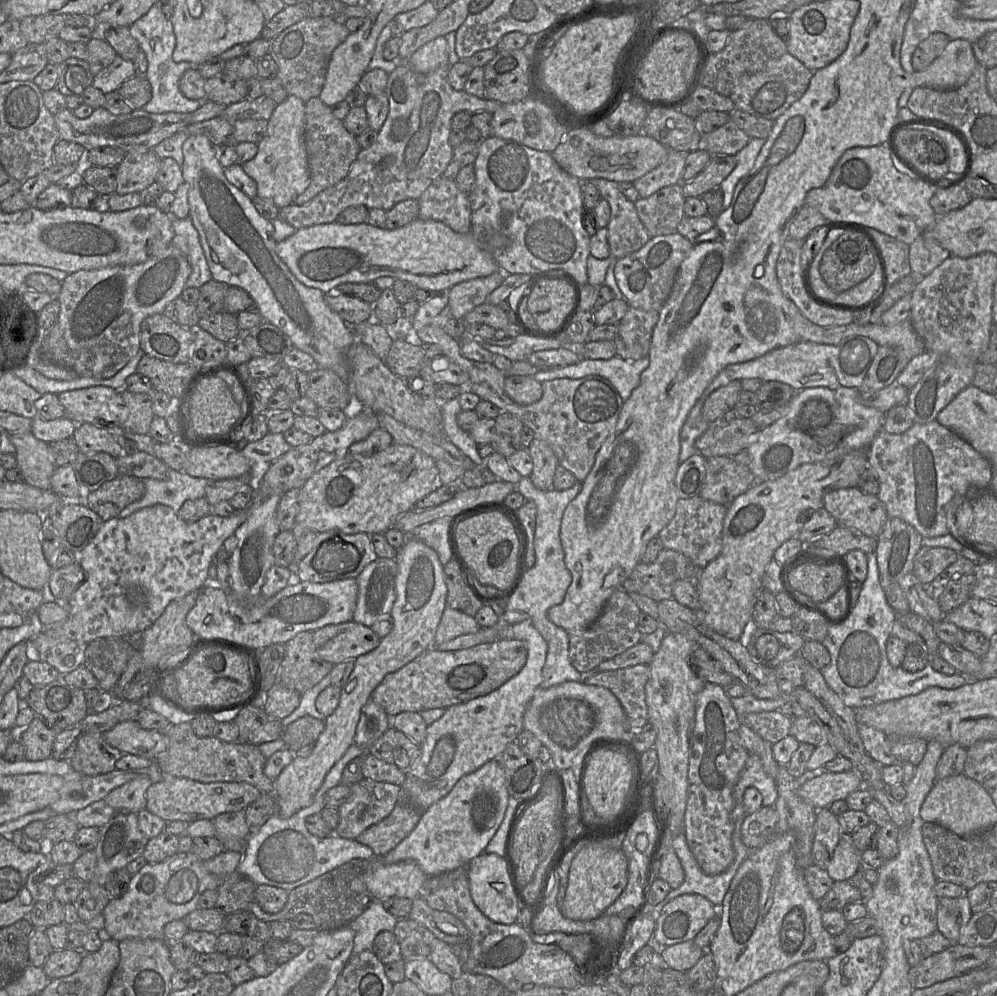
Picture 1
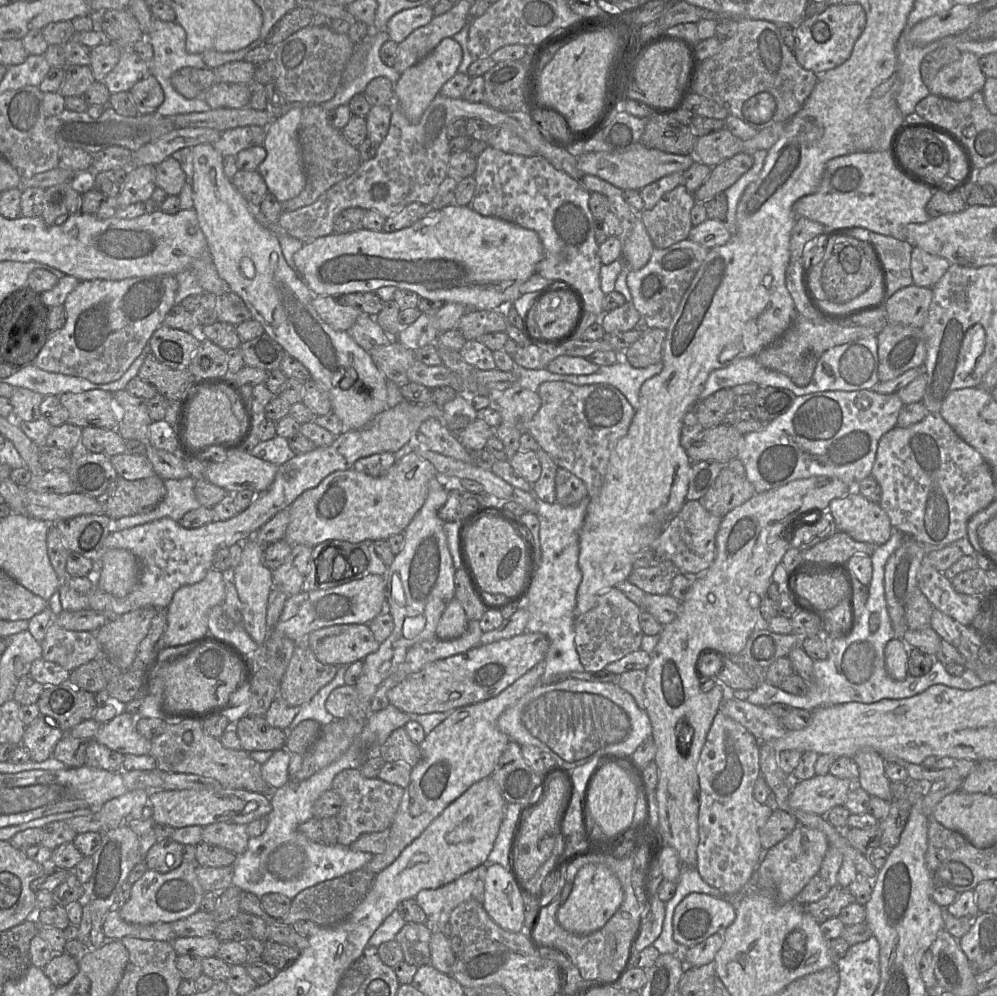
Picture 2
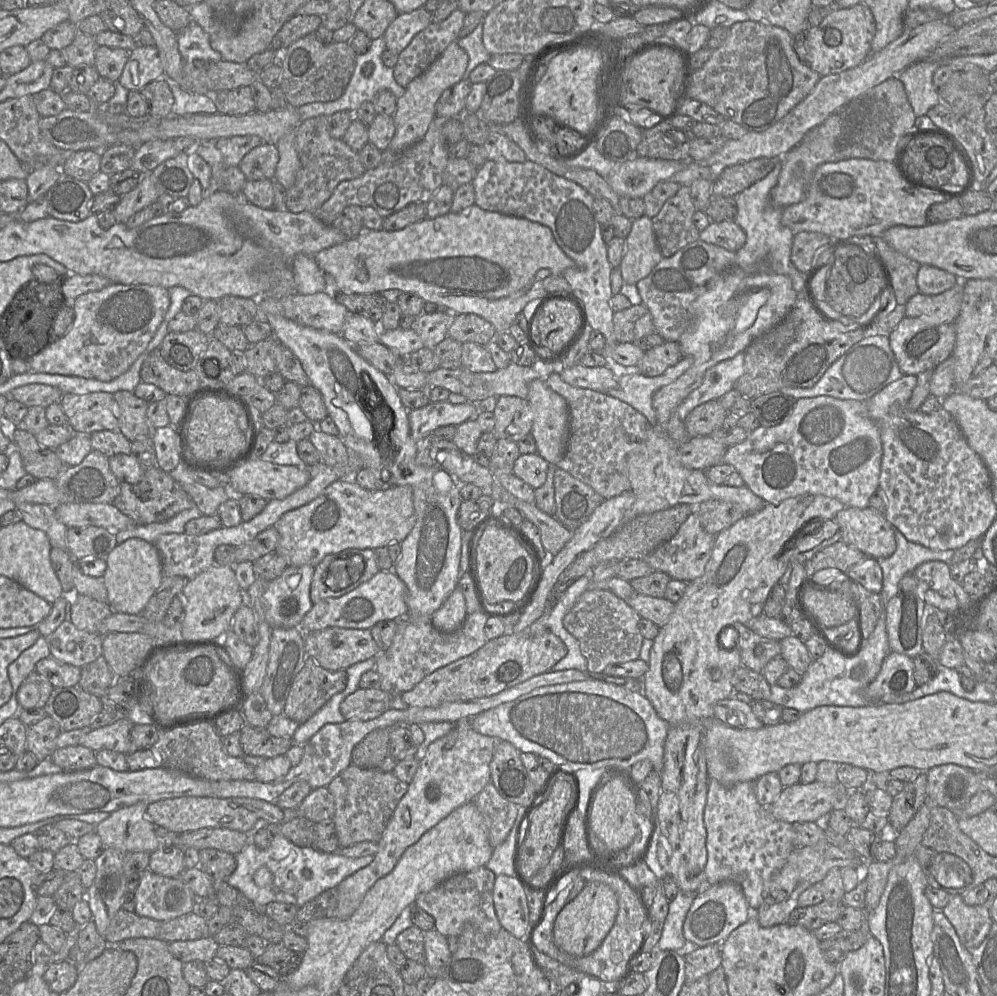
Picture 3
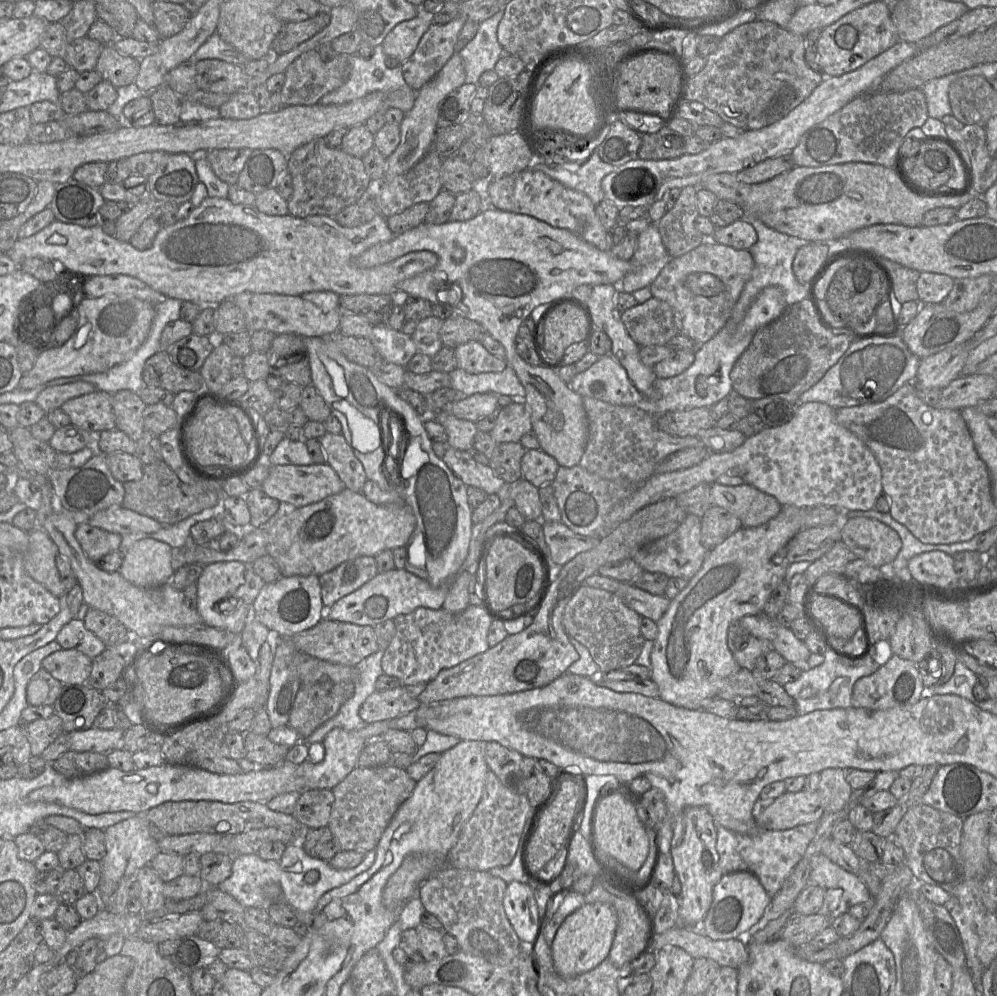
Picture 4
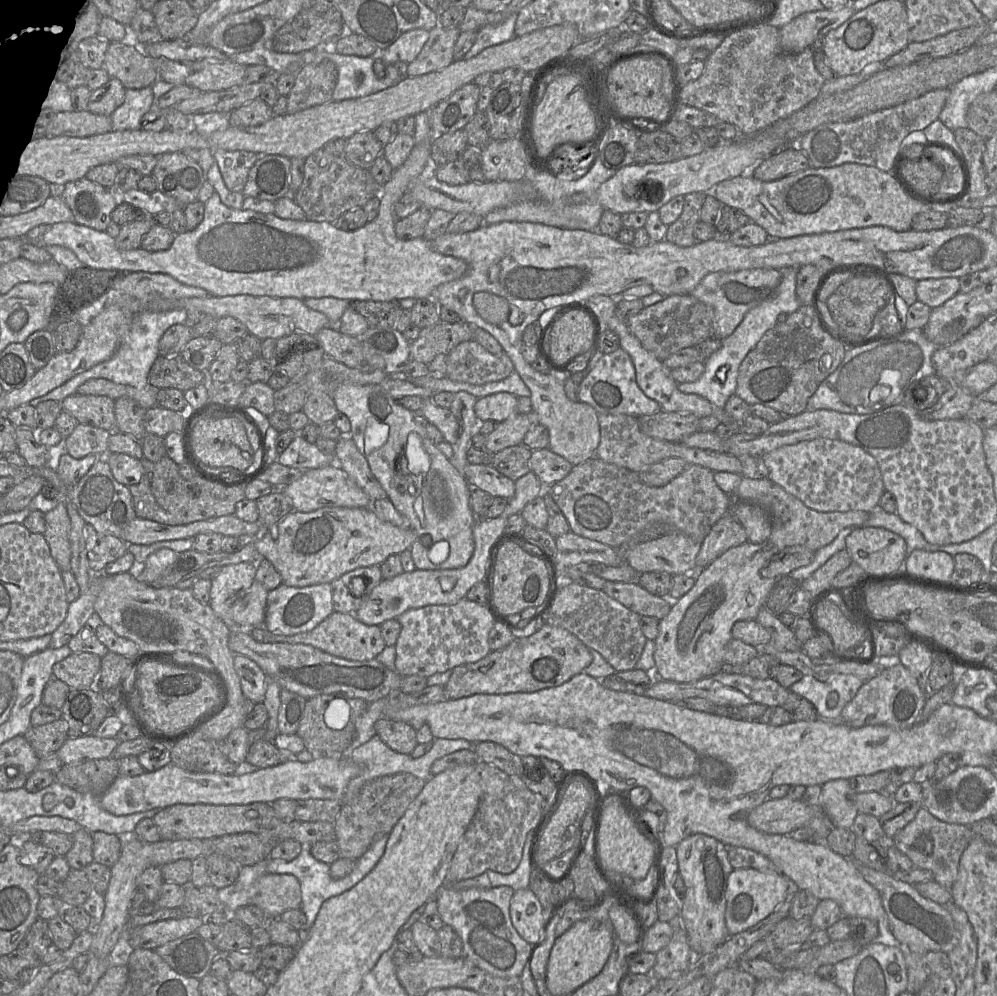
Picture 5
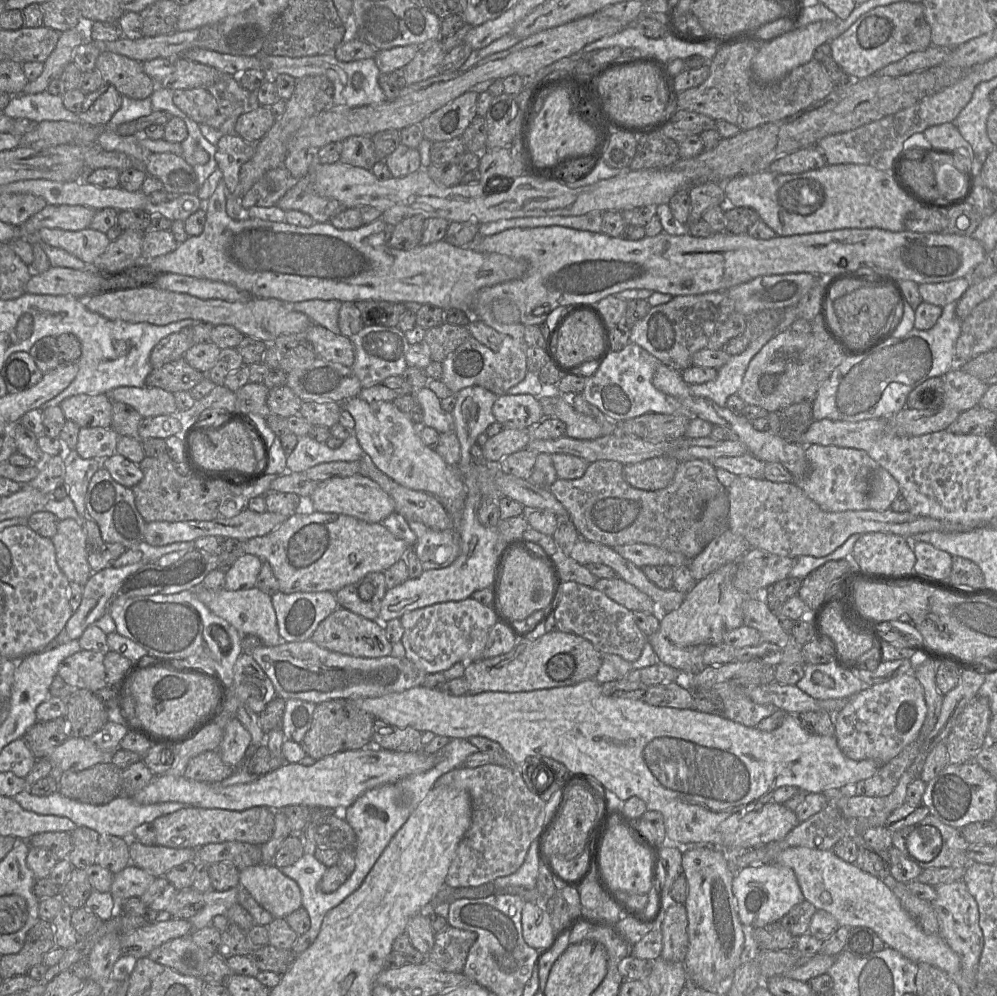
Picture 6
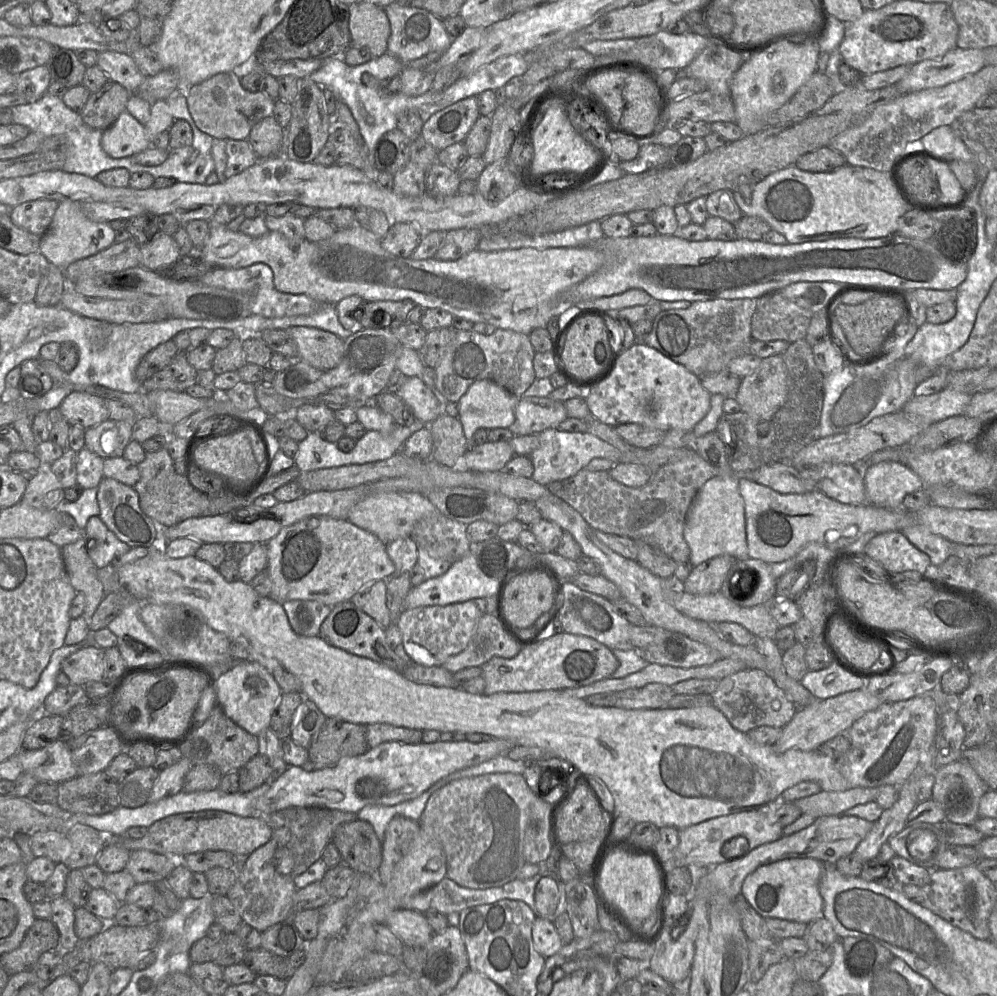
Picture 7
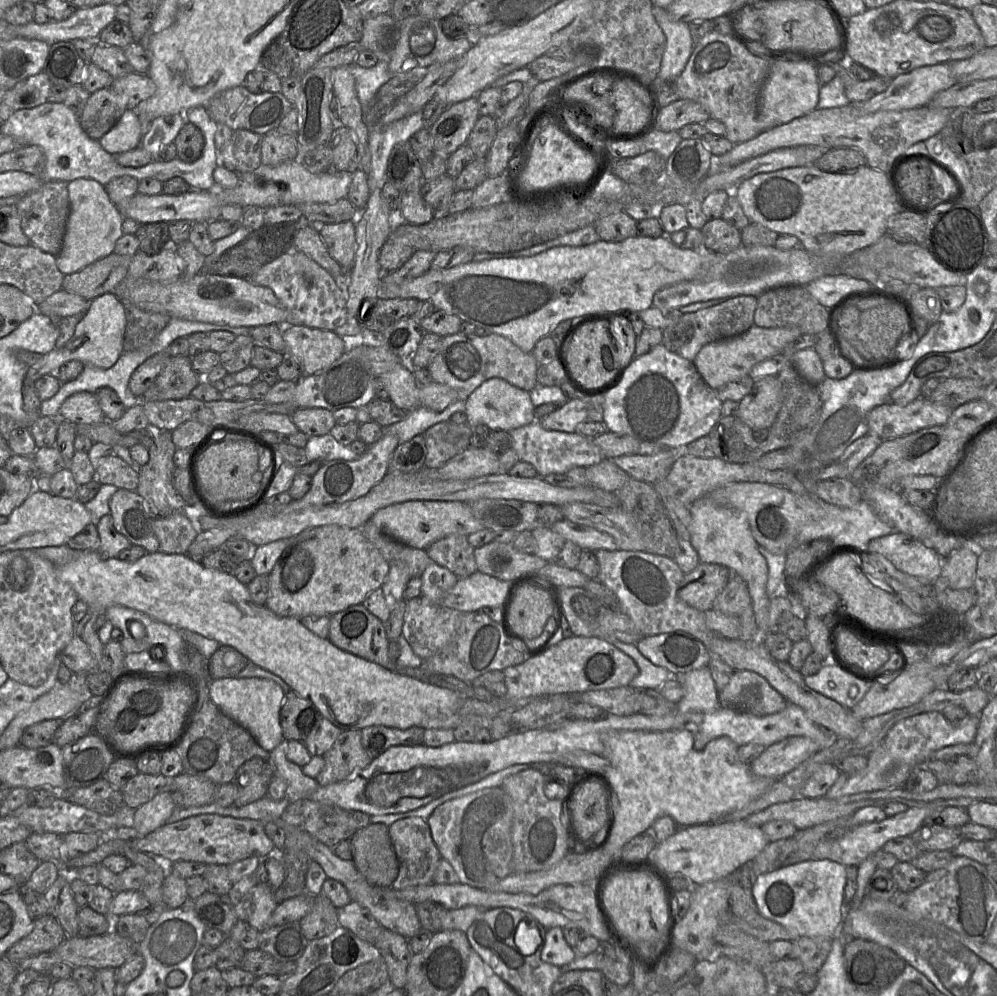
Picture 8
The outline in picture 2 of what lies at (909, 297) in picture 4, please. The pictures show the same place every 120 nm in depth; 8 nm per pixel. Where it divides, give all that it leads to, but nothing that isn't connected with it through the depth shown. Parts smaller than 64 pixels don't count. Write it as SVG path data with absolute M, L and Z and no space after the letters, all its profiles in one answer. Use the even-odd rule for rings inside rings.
M860 230L859 234L855 234L853 231L846 233L849 237L856 237L860 241L873 245L878 250L887 273L888 295L891 296L896 291L913 285L911 272L912 245L907 241L891 236L863 230Z

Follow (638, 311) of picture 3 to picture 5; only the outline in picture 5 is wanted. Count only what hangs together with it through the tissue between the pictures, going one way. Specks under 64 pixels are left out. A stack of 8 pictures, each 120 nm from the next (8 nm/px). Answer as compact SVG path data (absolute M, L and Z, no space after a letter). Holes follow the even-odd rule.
M675 294L644 307L626 322L629 330L642 345L658 359L664 360L683 348L697 346L712 338L713 319L714 311L709 305L690 294Z

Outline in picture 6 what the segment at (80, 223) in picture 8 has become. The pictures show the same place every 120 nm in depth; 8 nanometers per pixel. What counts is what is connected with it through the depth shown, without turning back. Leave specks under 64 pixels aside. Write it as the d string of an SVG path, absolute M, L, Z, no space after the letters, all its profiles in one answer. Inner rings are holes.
M90 227L71 231L59 228L41 228L37 240L61 248L92 267L95 259L108 248L107 234Z

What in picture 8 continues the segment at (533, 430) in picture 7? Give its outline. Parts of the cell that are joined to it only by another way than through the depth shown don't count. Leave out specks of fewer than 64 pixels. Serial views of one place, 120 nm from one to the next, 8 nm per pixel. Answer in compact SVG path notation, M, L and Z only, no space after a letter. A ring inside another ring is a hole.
M577 396L559 406L554 412L536 420L547 430L573 433L581 422L587 420L587 398Z

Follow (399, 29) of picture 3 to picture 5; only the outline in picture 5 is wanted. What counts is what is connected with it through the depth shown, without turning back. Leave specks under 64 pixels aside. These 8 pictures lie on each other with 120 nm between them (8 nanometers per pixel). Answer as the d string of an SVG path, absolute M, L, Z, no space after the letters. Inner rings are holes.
M414 29L401 34L391 45L378 51L378 57L385 63L411 63L422 50L429 37L429 31Z

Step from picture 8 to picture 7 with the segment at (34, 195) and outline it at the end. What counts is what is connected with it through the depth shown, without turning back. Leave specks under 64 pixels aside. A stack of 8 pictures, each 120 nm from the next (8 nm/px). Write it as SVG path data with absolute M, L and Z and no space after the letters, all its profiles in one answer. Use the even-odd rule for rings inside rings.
M50 199L27 201L10 208L9 216L12 222L39 237L50 226L59 202Z

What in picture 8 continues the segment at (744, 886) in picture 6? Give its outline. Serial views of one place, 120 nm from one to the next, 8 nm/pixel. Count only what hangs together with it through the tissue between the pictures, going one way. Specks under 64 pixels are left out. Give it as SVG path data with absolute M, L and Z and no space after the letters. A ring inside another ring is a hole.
M828 859L808 860L758 876L752 893L758 913L798 937L838 937L846 918L846 866Z

